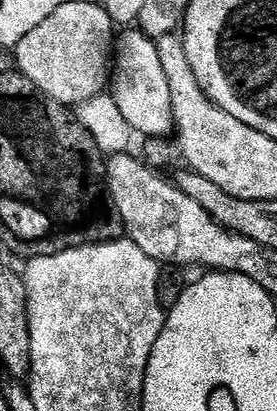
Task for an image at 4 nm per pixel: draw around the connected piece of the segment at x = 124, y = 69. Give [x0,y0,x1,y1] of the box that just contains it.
[110,29,172,137]

